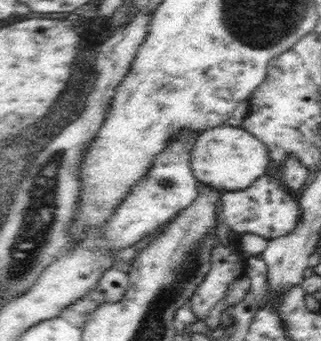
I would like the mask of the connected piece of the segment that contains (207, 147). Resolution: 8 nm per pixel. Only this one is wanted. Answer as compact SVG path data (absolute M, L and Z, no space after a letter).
M218 126L203 131L196 137L190 153L190 165L200 185L216 191L240 191L250 187L266 173L270 163L268 147L242 127Z

